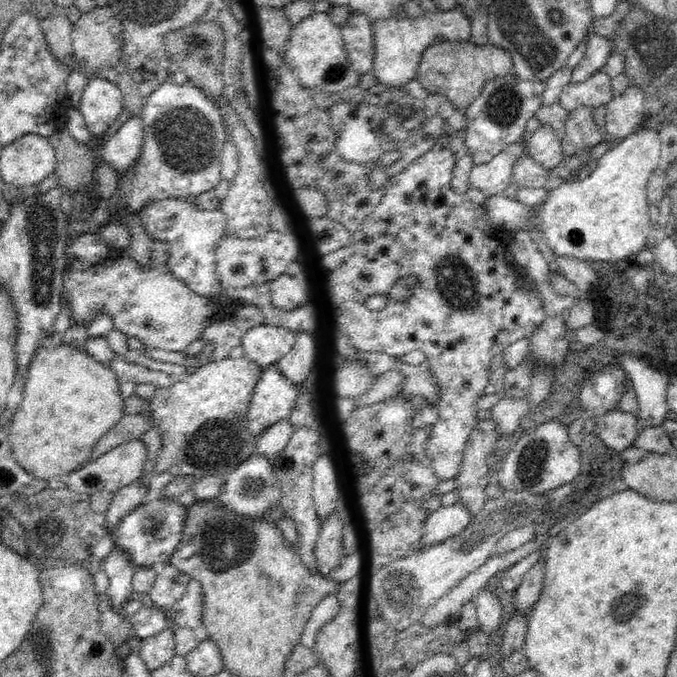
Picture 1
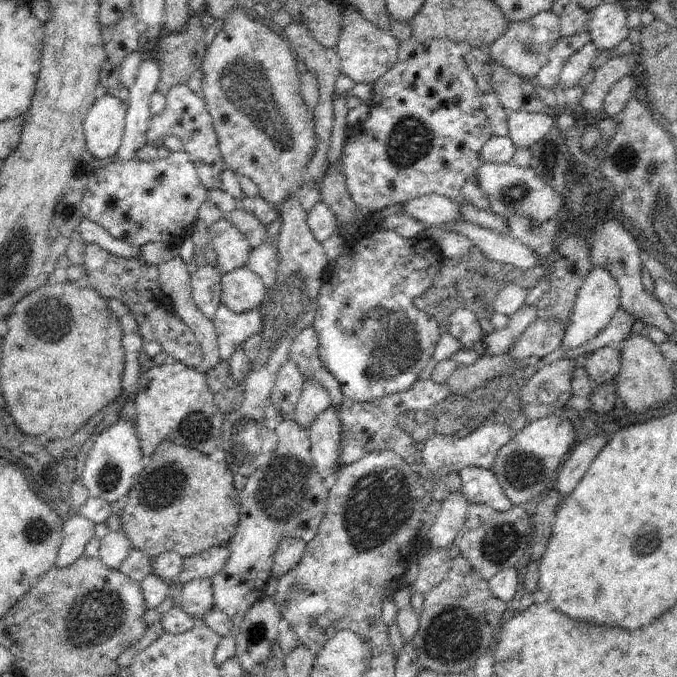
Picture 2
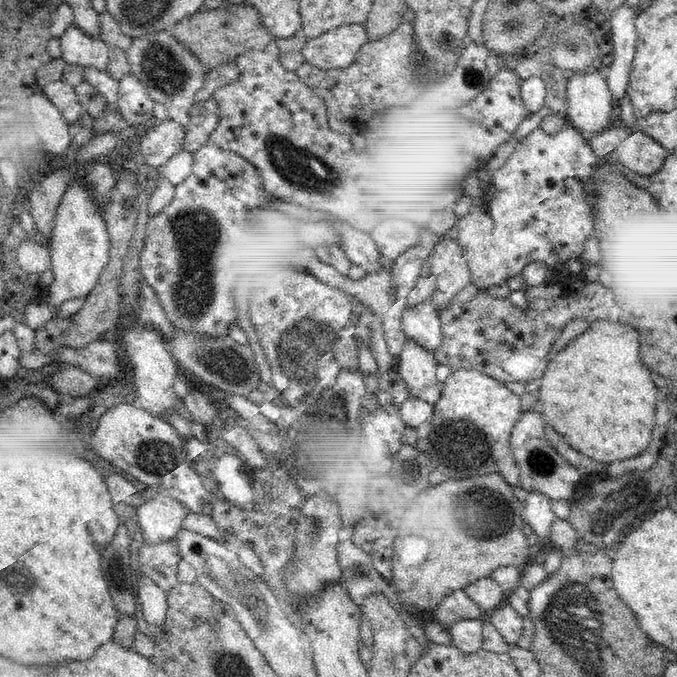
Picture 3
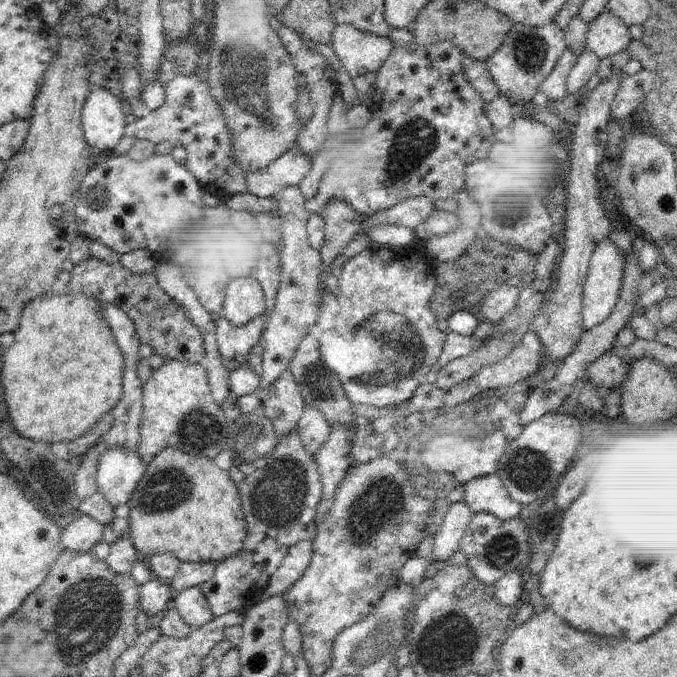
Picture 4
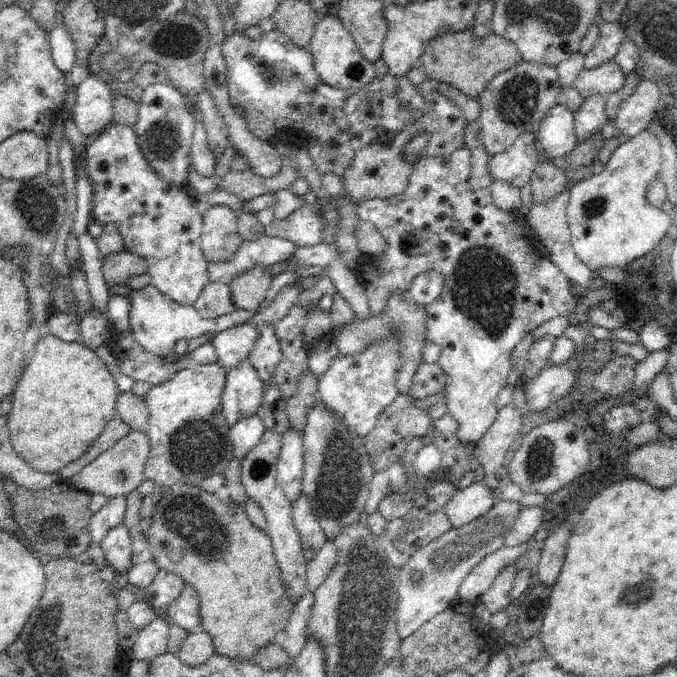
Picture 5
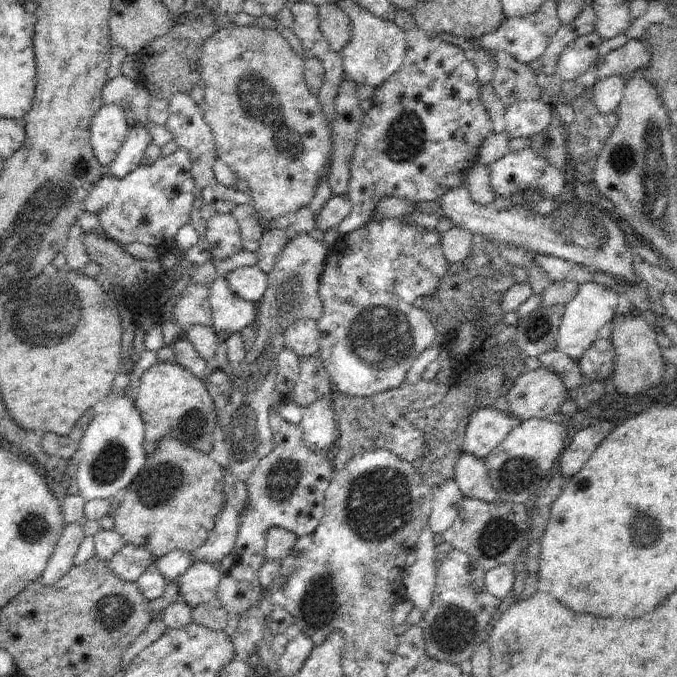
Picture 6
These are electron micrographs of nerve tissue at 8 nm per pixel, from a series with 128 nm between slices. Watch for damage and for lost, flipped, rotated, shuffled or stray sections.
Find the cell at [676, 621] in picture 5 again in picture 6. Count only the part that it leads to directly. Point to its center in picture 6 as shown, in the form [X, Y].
[662, 493]

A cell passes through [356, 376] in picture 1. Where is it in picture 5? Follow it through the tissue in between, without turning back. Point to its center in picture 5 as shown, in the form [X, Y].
[408, 322]

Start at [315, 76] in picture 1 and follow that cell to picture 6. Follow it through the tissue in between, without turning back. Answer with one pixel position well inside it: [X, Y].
[377, 49]

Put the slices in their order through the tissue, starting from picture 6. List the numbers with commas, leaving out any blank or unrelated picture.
6, 2, 4, 3, 5, 1

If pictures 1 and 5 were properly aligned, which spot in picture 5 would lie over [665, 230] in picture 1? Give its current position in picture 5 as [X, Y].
[676, 228]

